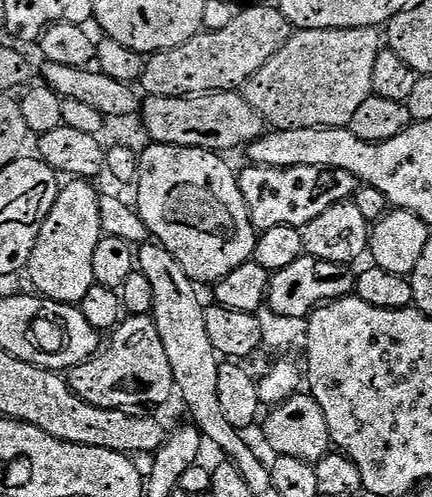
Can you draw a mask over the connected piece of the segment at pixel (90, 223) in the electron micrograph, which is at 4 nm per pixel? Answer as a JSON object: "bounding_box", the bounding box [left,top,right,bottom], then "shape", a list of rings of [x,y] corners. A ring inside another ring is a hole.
{"bounding_box":[25,178,104,305],"shape":[[[75,178],[64,183],[57,194],[57,202],[53,202],[53,210],[49,210],[49,218],[41,226],[41,234],[33,246],[33,254],[25,269],[26,275],[31,275],[31,284],[36,293],[46,296],[48,300],[56,300],[62,304],[82,305],[85,294],[95,284],[93,278],[93,250],[97,250],[99,237],[104,235],[101,210],[99,209],[100,193],[95,192],[94,183],[83,178]]]}

